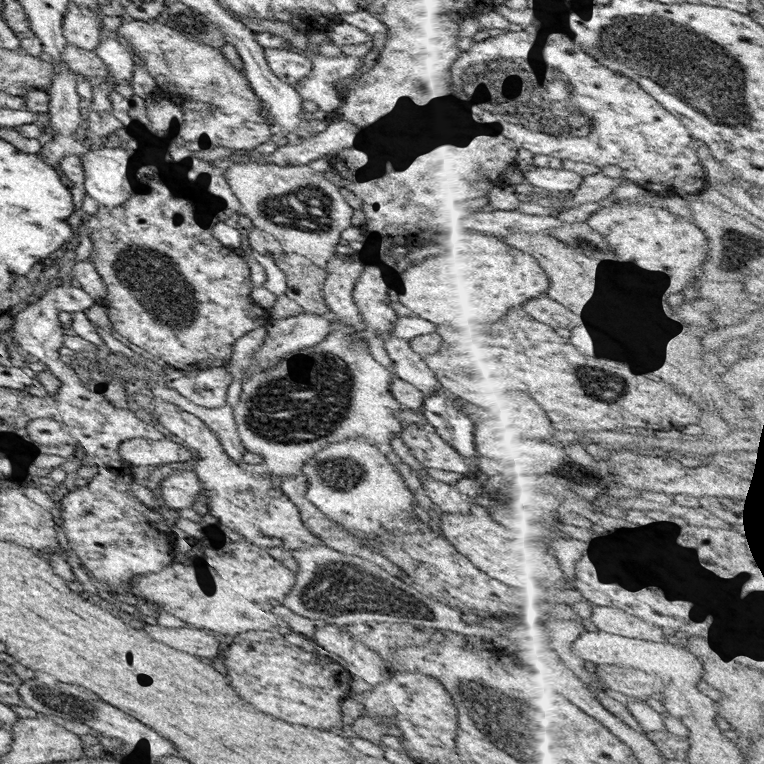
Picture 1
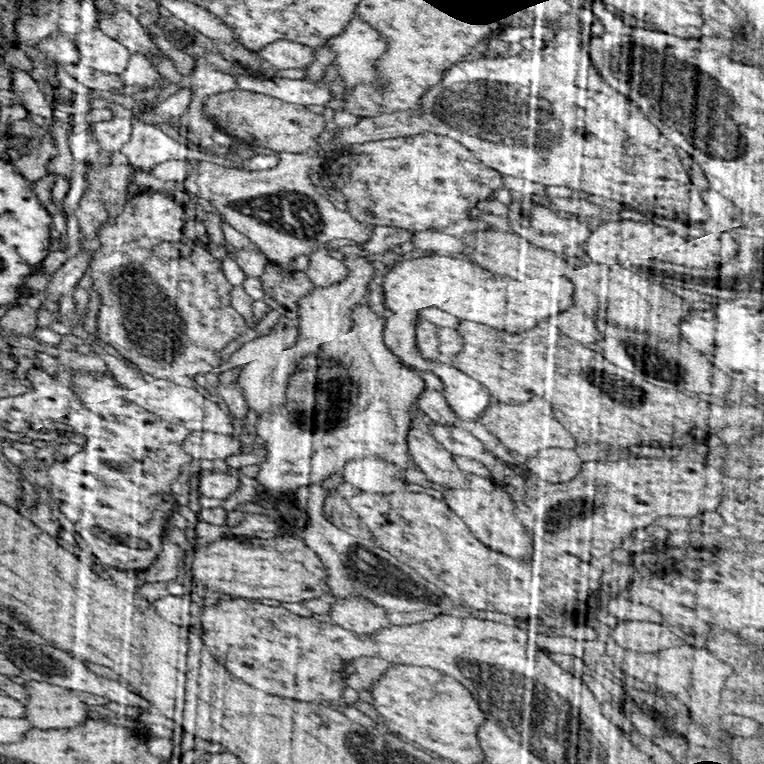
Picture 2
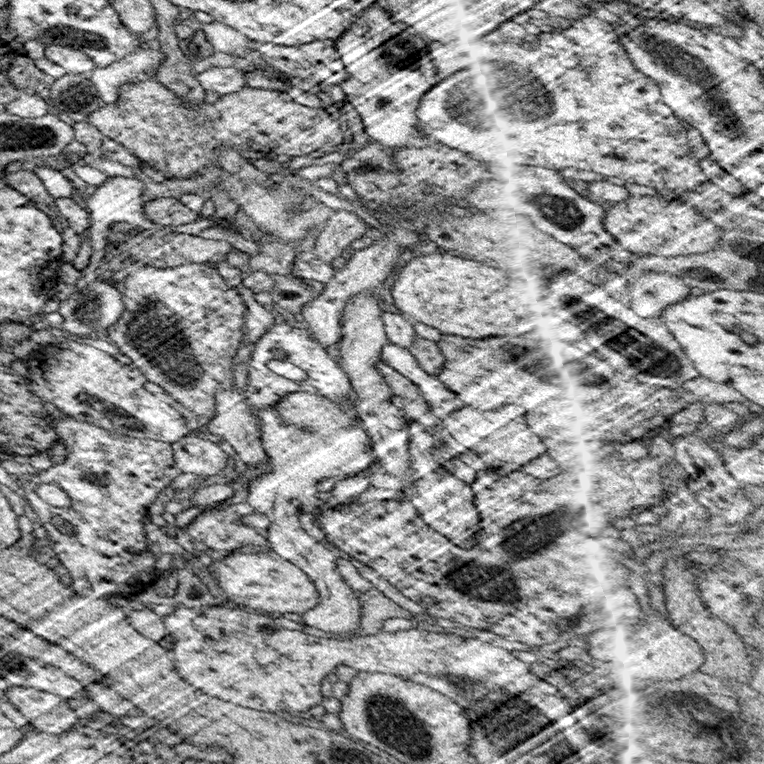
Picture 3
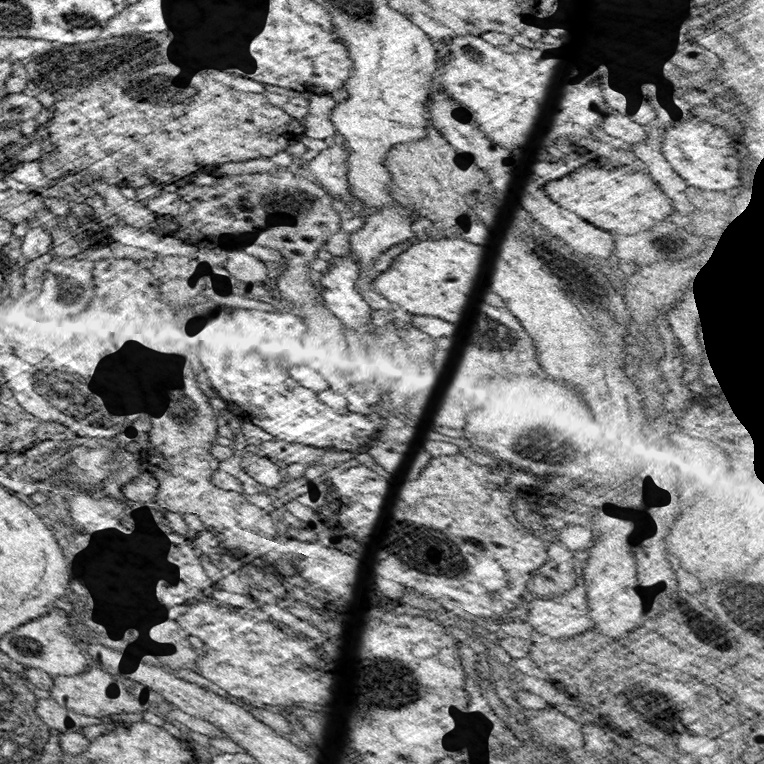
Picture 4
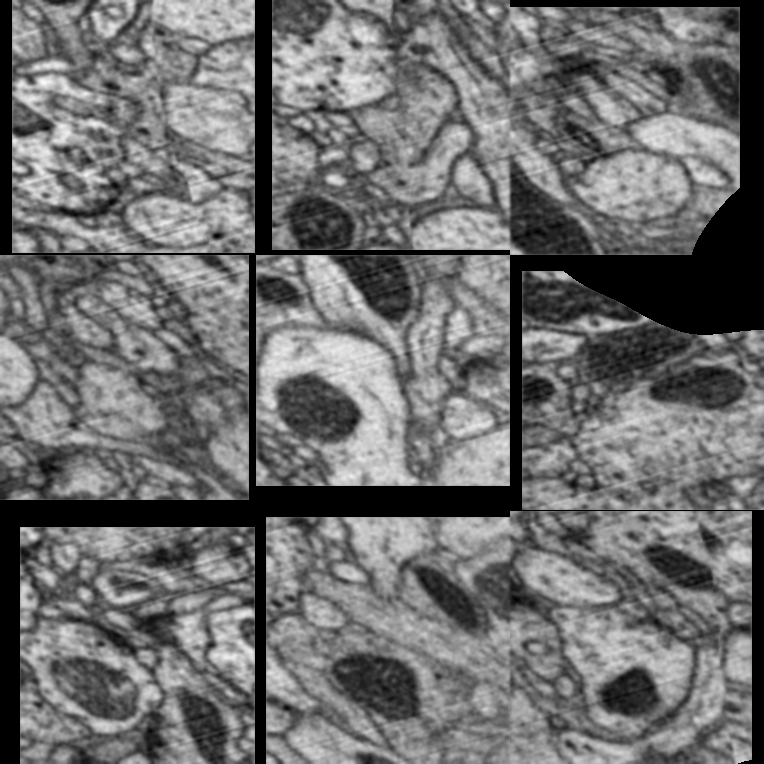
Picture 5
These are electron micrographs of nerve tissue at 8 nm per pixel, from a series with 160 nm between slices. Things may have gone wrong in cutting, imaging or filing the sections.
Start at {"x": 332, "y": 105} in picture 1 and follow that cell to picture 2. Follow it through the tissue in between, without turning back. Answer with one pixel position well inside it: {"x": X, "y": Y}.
{"x": 299, "y": 92}

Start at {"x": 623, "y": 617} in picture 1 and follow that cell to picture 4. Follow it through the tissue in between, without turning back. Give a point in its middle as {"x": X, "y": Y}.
{"x": 563, "y": 617}

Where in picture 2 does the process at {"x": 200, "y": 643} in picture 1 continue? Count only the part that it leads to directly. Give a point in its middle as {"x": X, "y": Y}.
{"x": 182, "y": 612}

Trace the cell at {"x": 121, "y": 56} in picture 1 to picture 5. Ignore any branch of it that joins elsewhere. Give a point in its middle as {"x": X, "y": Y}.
{"x": 565, "y": 291}

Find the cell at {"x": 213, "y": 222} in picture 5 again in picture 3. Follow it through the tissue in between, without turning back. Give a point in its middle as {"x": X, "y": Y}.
{"x": 538, "y": 557}

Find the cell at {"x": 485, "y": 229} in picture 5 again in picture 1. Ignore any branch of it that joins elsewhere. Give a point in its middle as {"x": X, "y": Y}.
{"x": 471, "y": 274}

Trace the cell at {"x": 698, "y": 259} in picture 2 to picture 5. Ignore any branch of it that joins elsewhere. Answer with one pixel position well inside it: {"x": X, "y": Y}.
{"x": 628, "y": 185}

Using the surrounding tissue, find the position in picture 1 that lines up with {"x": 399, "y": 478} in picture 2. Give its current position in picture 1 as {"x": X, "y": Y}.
{"x": 370, "y": 483}

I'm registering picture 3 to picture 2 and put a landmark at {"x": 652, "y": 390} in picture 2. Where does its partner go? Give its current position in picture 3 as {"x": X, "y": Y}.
{"x": 632, "y": 387}

